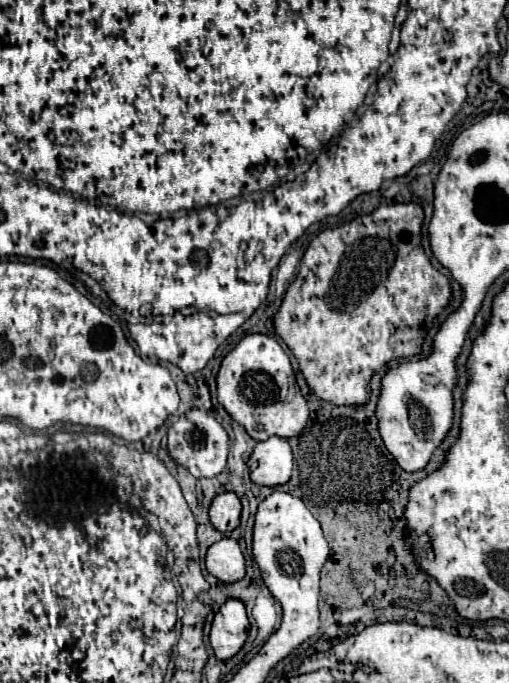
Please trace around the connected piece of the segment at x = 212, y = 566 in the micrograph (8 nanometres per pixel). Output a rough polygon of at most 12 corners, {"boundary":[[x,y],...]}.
{"boundary":[[232,538],[206,552],[206,570],[220,582],[244,578],[244,556]]}

